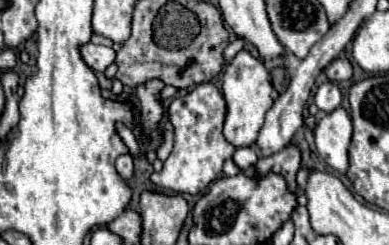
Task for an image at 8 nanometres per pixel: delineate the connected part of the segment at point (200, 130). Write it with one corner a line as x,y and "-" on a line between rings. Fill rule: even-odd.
212,82
198,84
194,90
178,94
168,106
168,120
174,126
174,148
164,162
164,170
160,174
152,174
152,182
178,194
204,192
208,184
222,174
224,160
228,160
236,150
222,134
224,112
224,98

